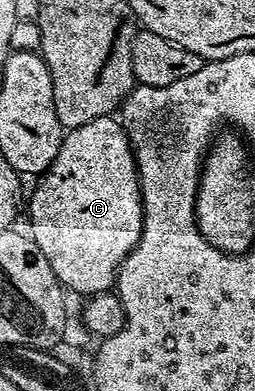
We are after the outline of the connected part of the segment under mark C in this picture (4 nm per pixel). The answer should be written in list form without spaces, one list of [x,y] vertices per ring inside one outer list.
[[[115,115],[94,118],[84,126],[65,131],[58,158],[35,181],[36,189],[26,200],[26,216],[32,223],[33,242],[46,254],[50,270],[60,279],[69,293],[81,292],[81,297],[107,292],[116,283],[122,262],[140,241],[144,225],[144,207],[140,193],[140,175],[136,169],[136,155],[128,140],[123,123]]]

